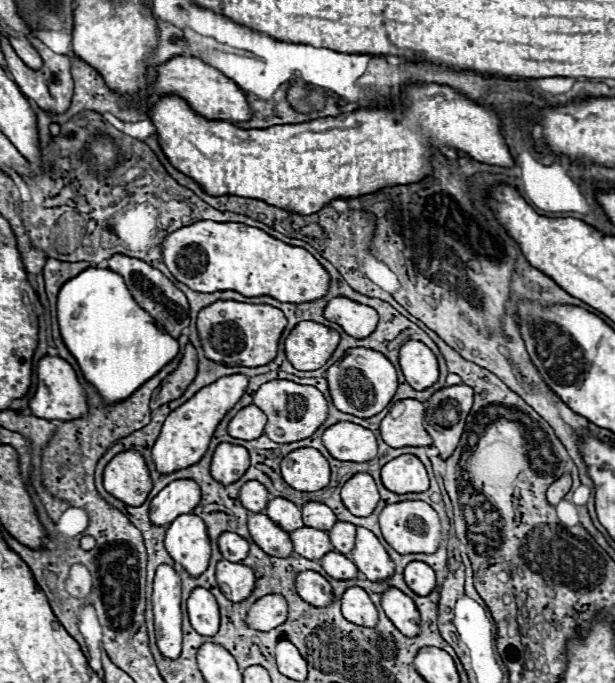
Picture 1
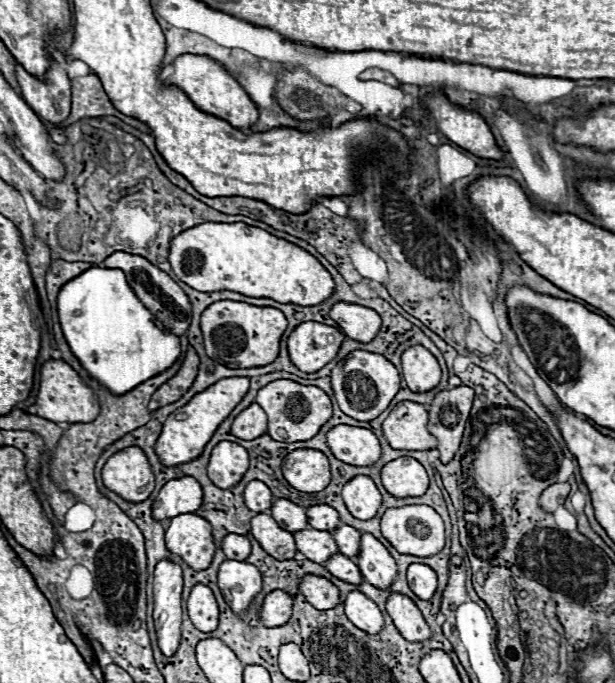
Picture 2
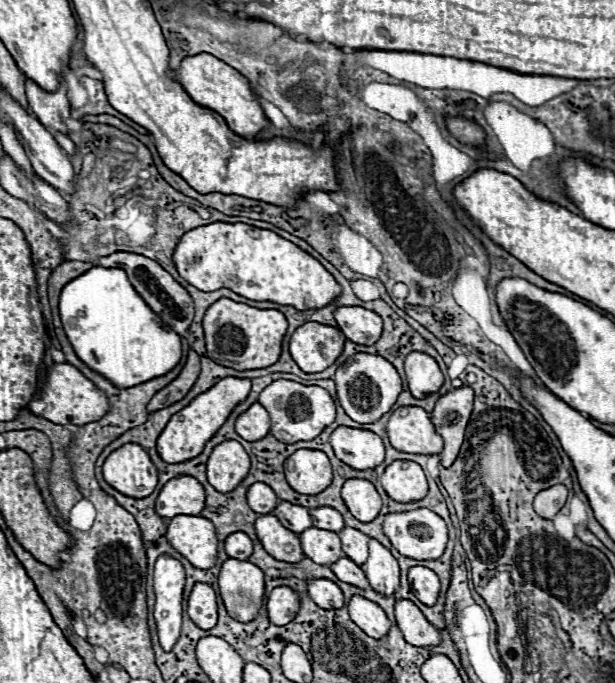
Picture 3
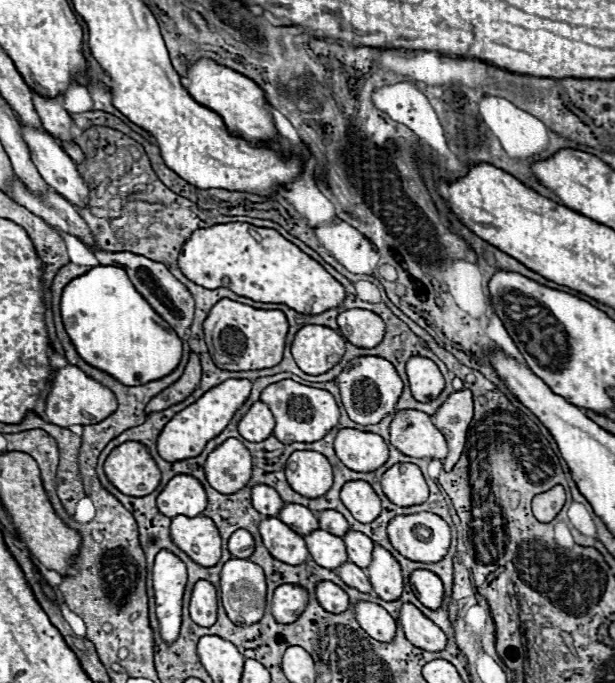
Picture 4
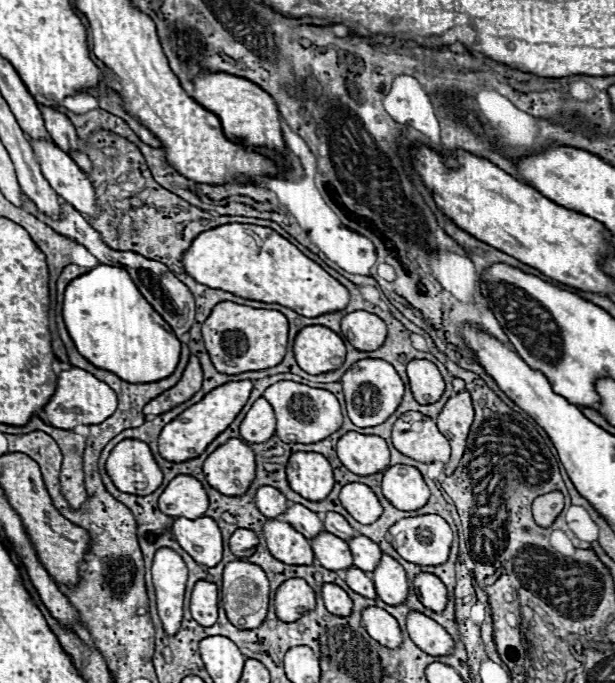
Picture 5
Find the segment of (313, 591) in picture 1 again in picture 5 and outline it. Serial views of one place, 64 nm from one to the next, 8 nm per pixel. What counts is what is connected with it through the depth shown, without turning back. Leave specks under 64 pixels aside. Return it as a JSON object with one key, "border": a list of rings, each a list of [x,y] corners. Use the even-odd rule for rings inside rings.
{"border":[[[324,584],[320,592],[324,606],[334,616],[348,616],[352,612],[352,600],[350,596],[336,584]]]}

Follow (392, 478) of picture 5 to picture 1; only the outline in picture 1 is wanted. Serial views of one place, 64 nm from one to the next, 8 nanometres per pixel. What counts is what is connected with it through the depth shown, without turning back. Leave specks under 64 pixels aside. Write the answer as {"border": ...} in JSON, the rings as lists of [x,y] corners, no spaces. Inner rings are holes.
{"border":[[[402,454],[394,460],[390,460],[388,464],[384,464],[382,466],[382,482],[390,492],[396,492],[396,494],[428,490],[426,468],[412,454]]]}

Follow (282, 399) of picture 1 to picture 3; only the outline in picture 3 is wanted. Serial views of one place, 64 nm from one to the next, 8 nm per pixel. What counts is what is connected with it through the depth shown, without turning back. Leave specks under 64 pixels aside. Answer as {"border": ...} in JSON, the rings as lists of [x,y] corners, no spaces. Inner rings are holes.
{"border":[[[274,380],[260,392],[258,402],[264,404],[264,408],[268,408],[268,414],[272,420],[270,434],[284,444],[294,444],[300,440],[314,440],[336,418],[334,400],[324,388],[304,386],[292,380]]]}

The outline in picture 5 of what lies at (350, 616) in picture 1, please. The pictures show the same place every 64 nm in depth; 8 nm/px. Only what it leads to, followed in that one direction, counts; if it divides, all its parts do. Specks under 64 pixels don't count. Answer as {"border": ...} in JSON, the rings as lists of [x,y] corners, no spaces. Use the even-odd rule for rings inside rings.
{"border":[[[368,606],[362,610],[362,622],[364,622],[368,634],[382,646],[388,646],[388,648],[400,646],[400,642],[402,642],[400,626],[398,626],[396,618],[390,616],[386,610]]]}

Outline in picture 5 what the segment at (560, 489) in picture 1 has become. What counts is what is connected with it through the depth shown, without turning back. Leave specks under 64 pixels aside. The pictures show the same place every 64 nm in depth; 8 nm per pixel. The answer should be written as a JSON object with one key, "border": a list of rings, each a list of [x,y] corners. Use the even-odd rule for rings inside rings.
{"border":[[[560,490],[548,492],[548,494],[544,494],[544,496],[538,496],[538,498],[534,500],[534,504],[532,504],[534,520],[536,520],[540,526],[548,528],[548,526],[556,520],[556,516],[562,512],[562,508],[564,508],[564,496],[562,496]]]}

